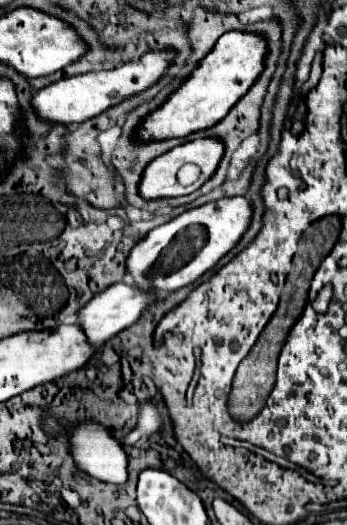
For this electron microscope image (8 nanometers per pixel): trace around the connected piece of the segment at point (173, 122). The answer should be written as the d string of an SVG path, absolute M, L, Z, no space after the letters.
M254 31L224 33L218 39L216 47L200 61L200 67L182 83L182 87L176 93L172 93L160 109L156 109L142 121L138 137L142 141L184 137L188 133L216 125L258 81L258 77L266 67L264 63L268 53L270 47L262 33Z

